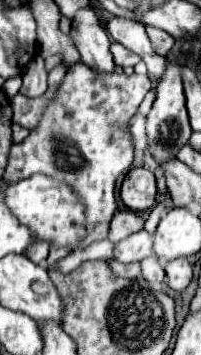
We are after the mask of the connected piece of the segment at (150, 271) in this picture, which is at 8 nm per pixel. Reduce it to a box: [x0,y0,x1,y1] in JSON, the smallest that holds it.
[140,257,164,287]

